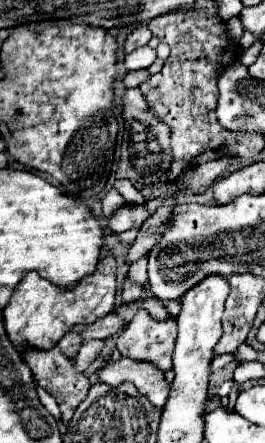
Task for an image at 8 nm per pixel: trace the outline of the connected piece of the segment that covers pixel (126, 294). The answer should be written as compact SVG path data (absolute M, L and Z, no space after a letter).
M125 277L125 281L123 281L123 303L129 305L129 303L137 301L141 297L143 289L145 287L141 283L133 283L129 277Z

